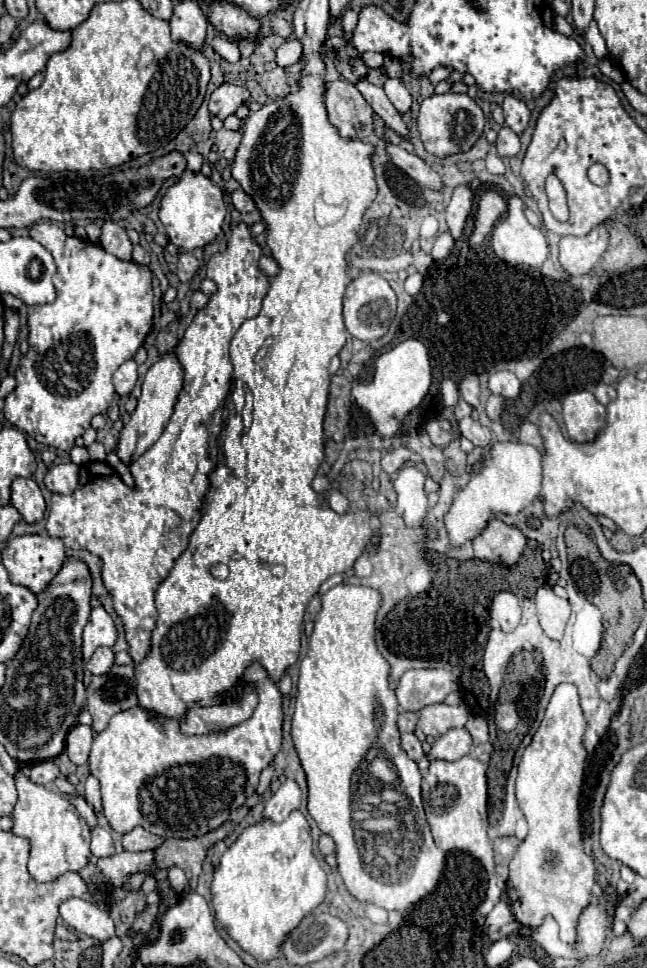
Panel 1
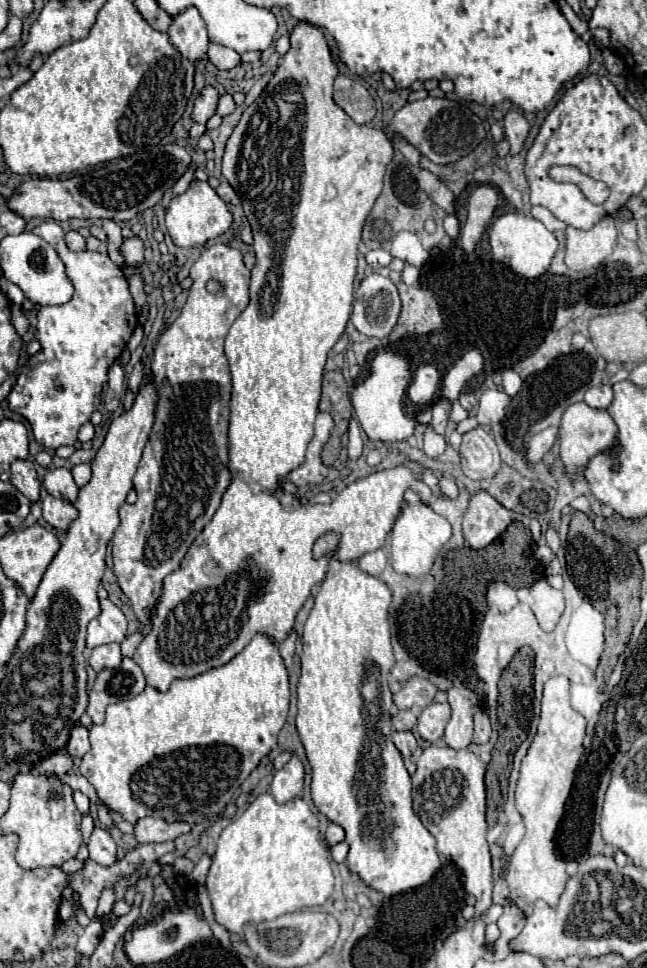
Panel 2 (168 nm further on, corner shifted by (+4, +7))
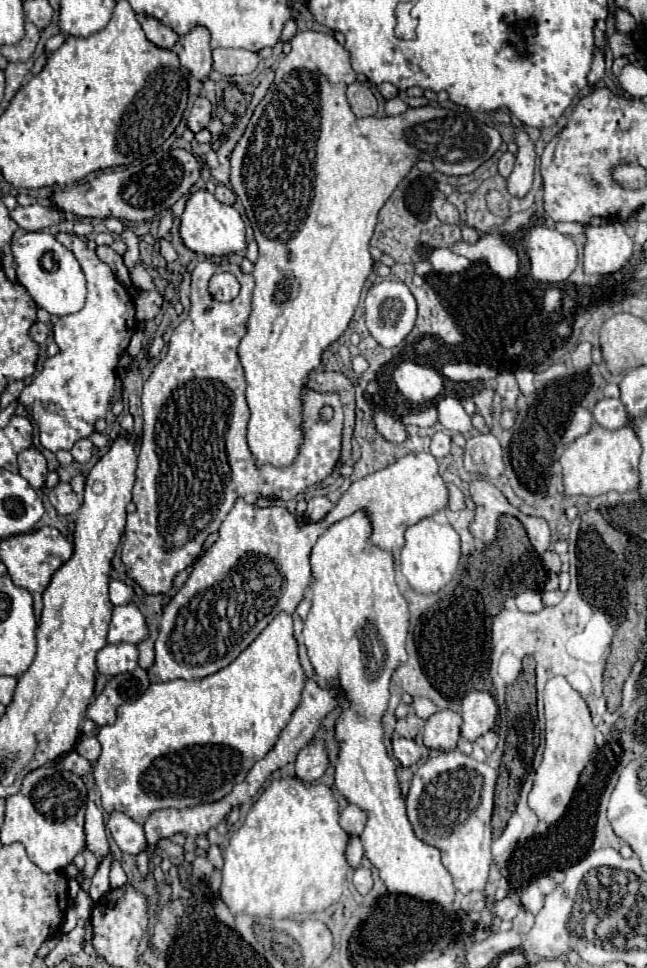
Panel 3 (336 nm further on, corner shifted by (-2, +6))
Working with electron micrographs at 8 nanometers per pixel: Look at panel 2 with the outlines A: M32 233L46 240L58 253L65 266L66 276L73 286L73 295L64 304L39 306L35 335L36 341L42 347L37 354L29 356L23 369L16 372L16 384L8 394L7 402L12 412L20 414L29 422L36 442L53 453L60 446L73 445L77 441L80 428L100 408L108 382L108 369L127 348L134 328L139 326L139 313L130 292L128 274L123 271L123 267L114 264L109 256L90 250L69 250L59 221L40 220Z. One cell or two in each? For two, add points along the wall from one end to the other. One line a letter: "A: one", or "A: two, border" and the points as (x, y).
A: one

